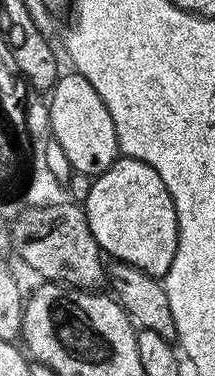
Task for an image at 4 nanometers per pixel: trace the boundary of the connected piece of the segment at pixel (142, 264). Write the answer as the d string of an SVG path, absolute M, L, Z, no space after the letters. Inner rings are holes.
M118 158L112 163L110 170L106 170L101 176L97 176L93 179L92 185L90 186L90 194L82 207L88 219L90 230L98 242L101 253L107 254L112 260L125 260L130 266L134 266L138 270L142 270L146 274L157 278L162 278L170 270L170 262L174 262L174 254L178 250L178 214L176 213L174 202L170 198L170 190L166 190L166 182L162 182L158 170L146 166L146 162L142 162L141 160Z

